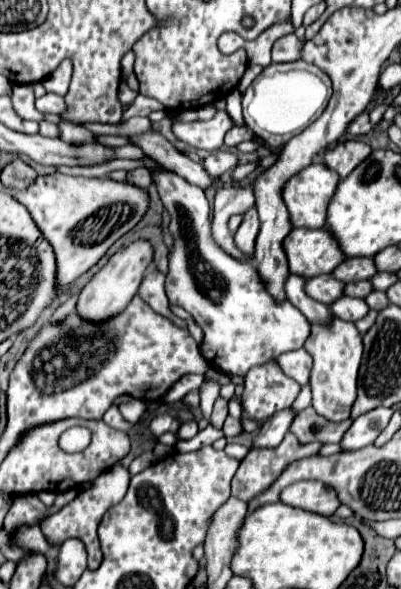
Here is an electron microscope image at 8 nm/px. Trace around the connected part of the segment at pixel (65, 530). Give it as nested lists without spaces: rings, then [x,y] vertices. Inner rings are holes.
[[[115,463],[113,467],[109,467],[109,471],[101,473],[89,489],[81,491],[67,507],[63,507],[59,513],[47,517],[43,523],[41,523],[41,531],[45,535],[45,539],[51,543],[51,545],[61,545],[65,543],[67,539],[79,539],[83,541],[85,549],[87,549],[87,569],[95,571],[101,563],[101,545],[99,545],[99,539],[97,539],[97,527],[99,527],[99,521],[101,517],[105,515],[105,511],[113,505],[117,505],[125,493],[127,493],[127,487],[129,487],[129,469],[123,467],[121,463]]]

